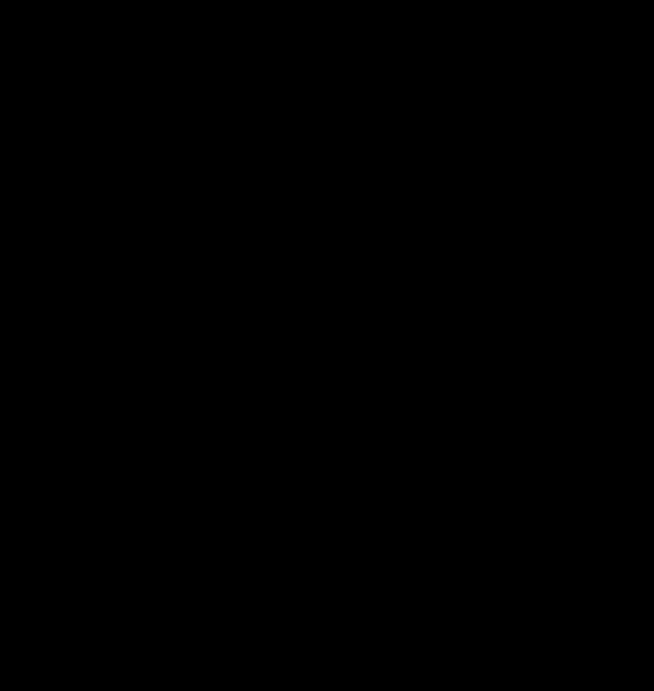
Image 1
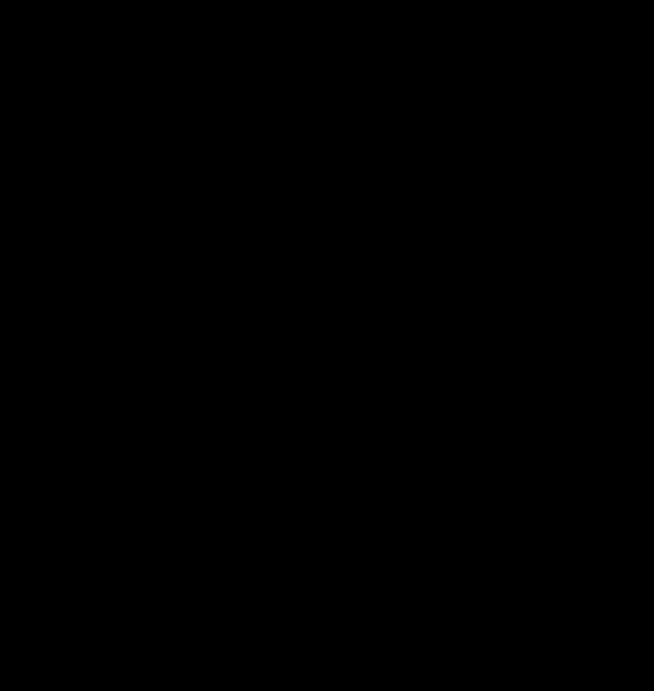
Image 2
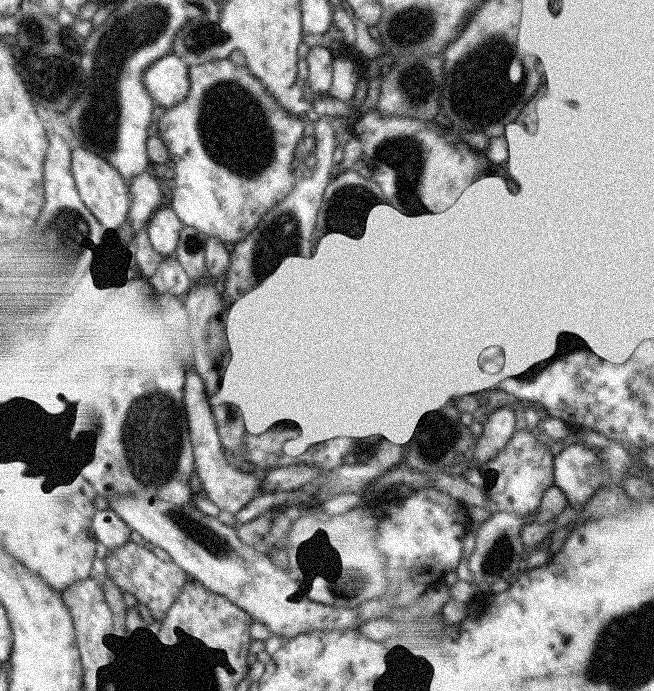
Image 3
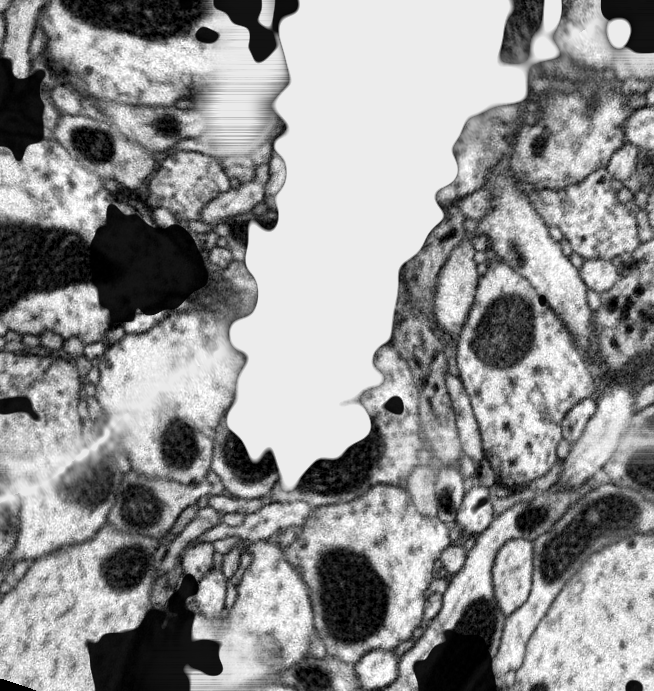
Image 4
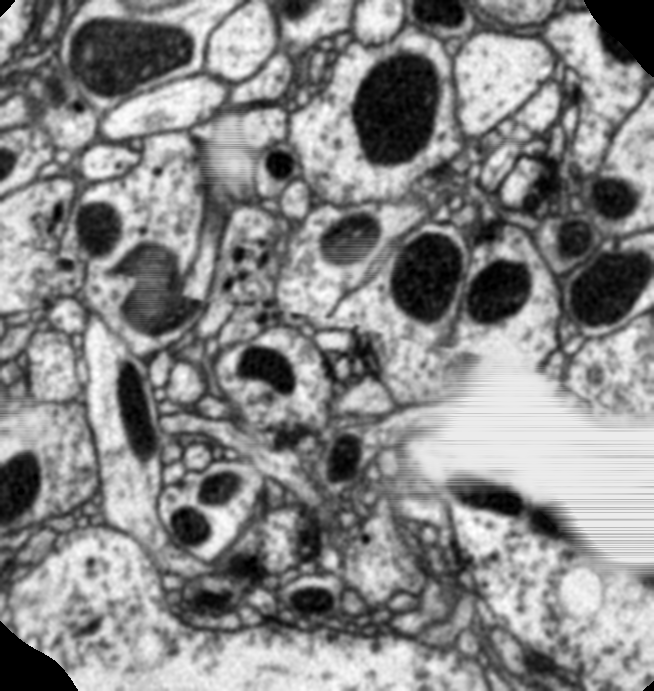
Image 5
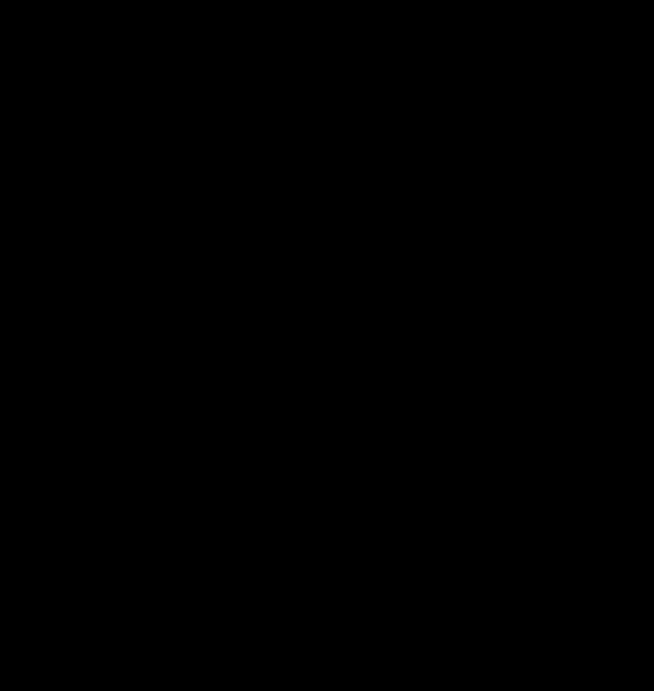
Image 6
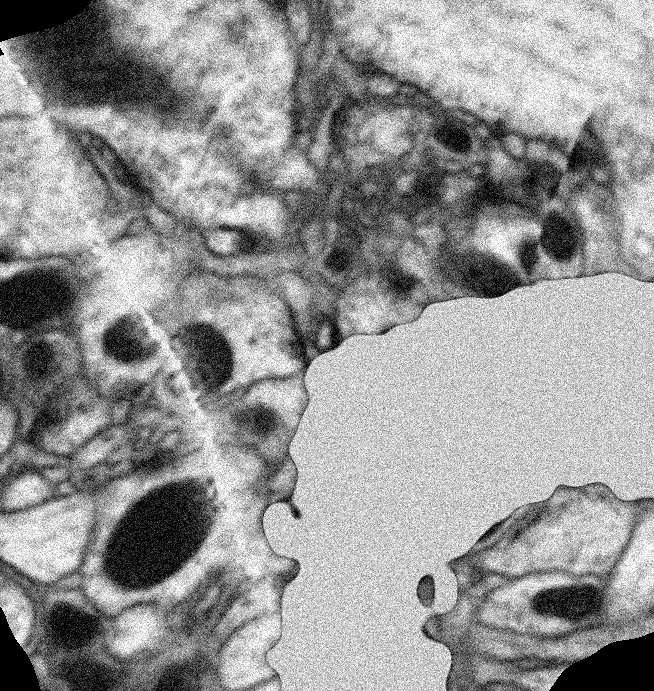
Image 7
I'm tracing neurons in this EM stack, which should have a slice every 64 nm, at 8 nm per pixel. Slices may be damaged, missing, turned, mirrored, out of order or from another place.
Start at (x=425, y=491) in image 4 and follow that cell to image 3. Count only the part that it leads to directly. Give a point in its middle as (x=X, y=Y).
(x=217, y=261)

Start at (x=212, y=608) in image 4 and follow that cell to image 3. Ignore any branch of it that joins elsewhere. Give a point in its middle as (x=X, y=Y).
(x=320, y=62)

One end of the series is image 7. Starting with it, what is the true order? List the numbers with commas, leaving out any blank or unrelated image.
7, 5, 3, 4

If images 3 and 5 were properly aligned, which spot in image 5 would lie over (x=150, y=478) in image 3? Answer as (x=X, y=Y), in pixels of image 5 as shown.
(x=139, y=317)

